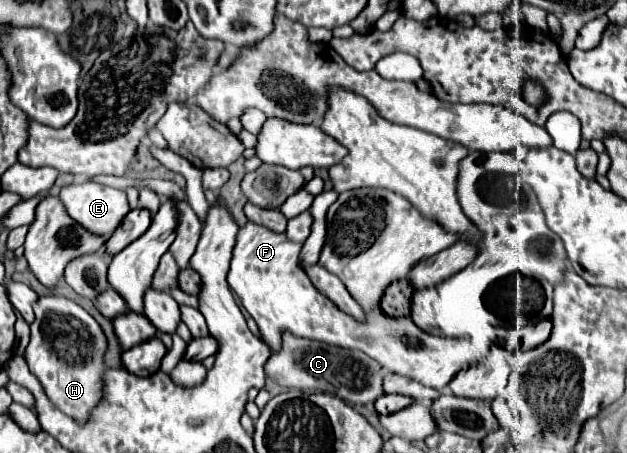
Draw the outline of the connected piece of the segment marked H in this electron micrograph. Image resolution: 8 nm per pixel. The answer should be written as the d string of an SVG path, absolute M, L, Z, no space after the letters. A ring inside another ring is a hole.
M62 296L40 298L34 306L36 320L32 322L32 336L26 348L26 362L32 374L40 380L48 400L72 416L76 422L86 424L92 410L102 402L104 388L104 354L108 340L100 324L76 302Z

